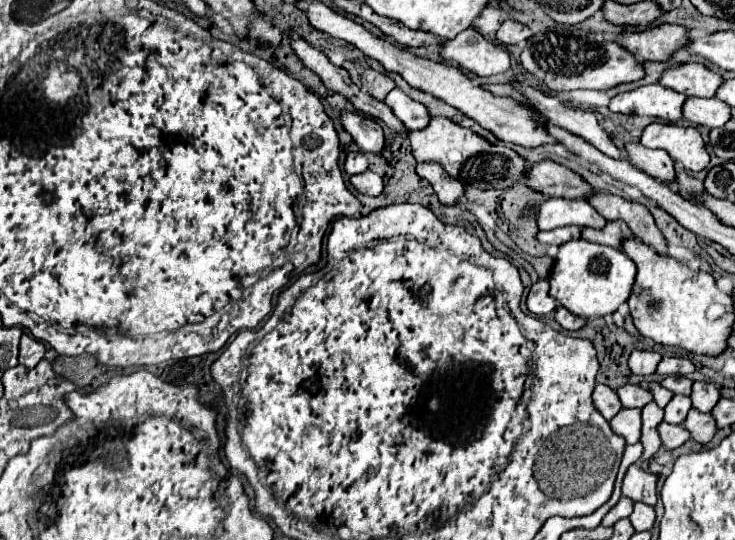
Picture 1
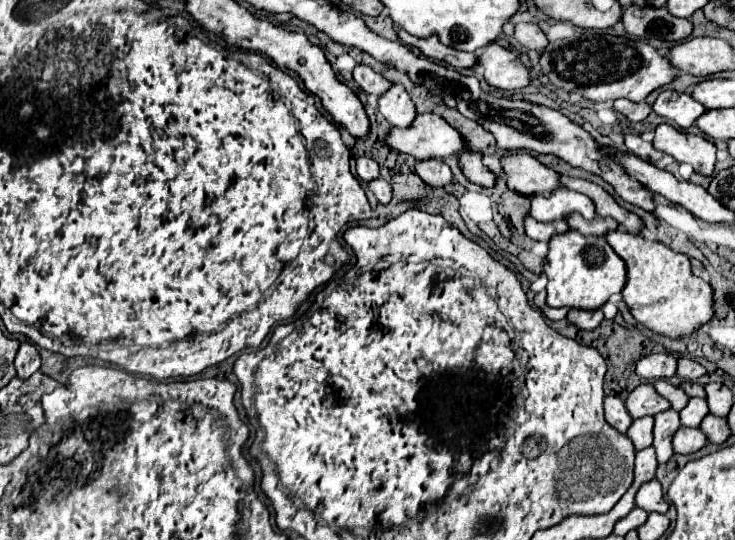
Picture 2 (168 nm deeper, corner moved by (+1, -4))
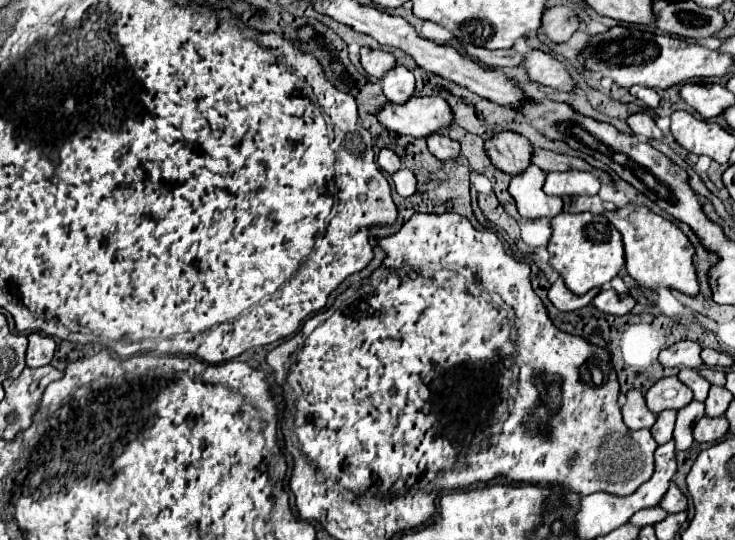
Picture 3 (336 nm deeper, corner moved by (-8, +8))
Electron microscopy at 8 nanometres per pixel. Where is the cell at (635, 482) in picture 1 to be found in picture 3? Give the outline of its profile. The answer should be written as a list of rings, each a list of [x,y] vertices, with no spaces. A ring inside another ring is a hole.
[[[672,482],[670,484],[670,490],[666,492],[666,496],[662,498],[660,506],[668,512],[668,514],[674,514],[674,512],[684,512],[688,508],[688,500],[686,496],[680,492],[680,488]]]

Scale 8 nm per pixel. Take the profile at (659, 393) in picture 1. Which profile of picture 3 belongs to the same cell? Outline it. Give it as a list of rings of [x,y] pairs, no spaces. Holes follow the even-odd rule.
[[[682,368],[680,374],[678,374],[678,378],[680,378],[680,380],[694,392],[694,400],[700,400],[700,402],[706,400],[708,390],[710,390],[712,384],[708,384],[708,380],[704,380],[704,378],[698,374],[698,370]]]

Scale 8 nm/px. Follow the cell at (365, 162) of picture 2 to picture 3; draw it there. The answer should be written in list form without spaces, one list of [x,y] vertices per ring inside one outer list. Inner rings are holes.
[[[384,148],[384,150],[378,154],[378,164],[380,164],[388,174],[394,174],[394,172],[398,172],[398,170],[402,168],[400,158],[398,158],[392,150],[388,150],[388,148]]]

